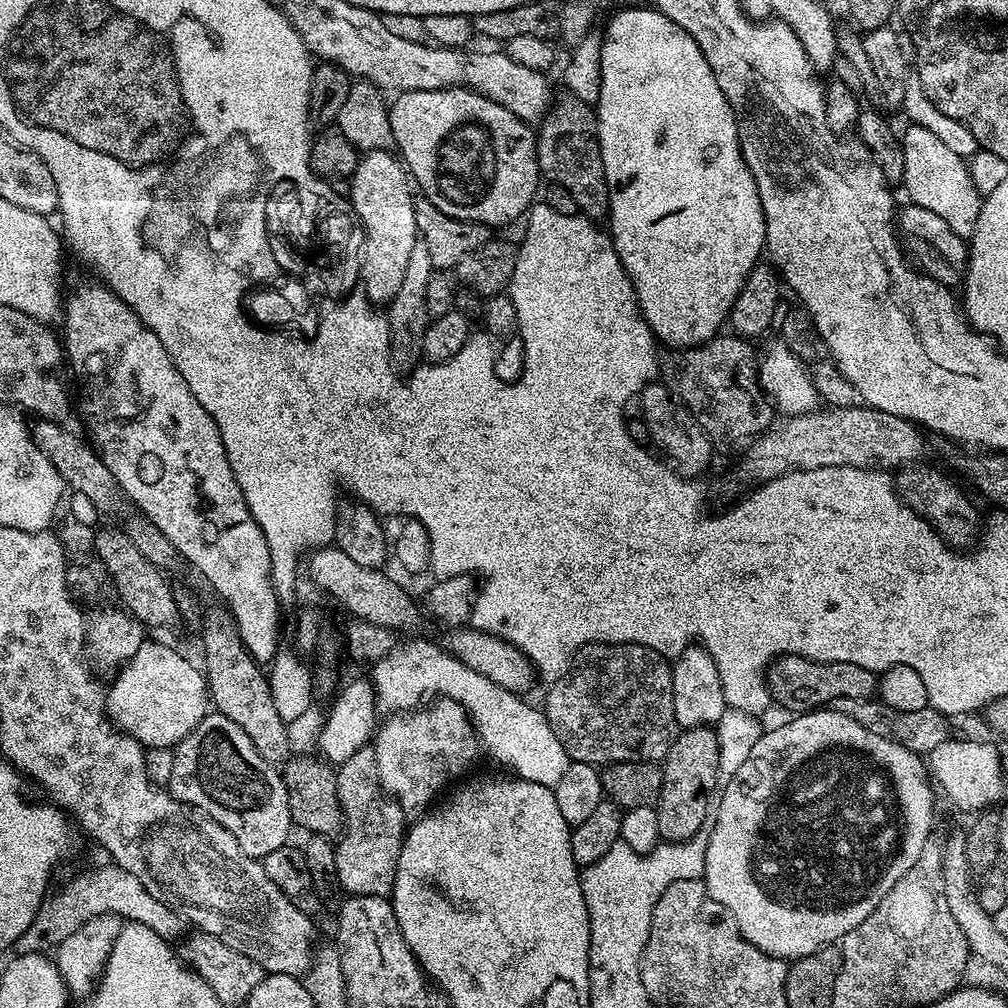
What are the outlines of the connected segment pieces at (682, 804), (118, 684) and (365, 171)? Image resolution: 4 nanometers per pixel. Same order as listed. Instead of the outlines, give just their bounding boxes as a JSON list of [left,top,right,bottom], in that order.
[[654,726,719,844],[106,638,210,749],[350,150,418,306]]

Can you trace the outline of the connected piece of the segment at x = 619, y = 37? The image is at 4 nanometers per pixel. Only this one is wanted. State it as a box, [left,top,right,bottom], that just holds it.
[594,7,766,350]

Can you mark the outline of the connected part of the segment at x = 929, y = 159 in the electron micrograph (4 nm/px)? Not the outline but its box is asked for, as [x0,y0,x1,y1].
[902,123,982,237]

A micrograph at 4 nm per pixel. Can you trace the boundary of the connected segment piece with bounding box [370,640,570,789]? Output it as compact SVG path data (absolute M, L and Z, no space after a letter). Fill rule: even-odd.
M414 640L388 652L373 663L370 679L376 694L376 708L385 715L413 711L437 699L458 702L469 712L483 749L500 763L514 770L519 779L538 782L555 789L570 763L568 751L549 726L548 718L539 707L524 702L517 693L490 682L470 669L445 647L428 640Z

